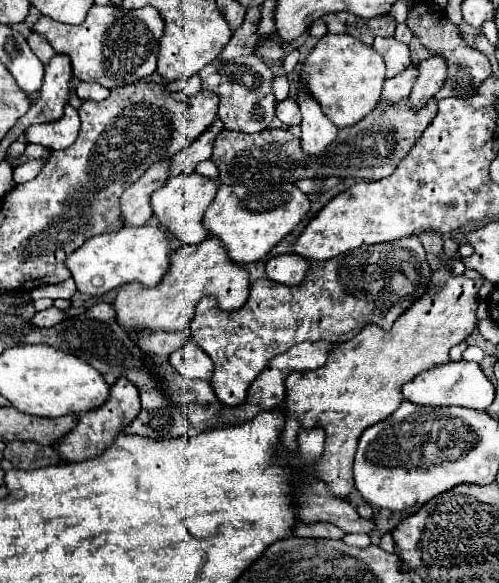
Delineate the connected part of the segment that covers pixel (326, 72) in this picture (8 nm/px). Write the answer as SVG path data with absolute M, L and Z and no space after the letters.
M326 34L306 58L302 78L306 80L310 94L314 94L322 106L322 112L338 128L344 128L356 124L376 108L384 84L384 70L384 60L372 46L366 46L358 38L346 34Z

